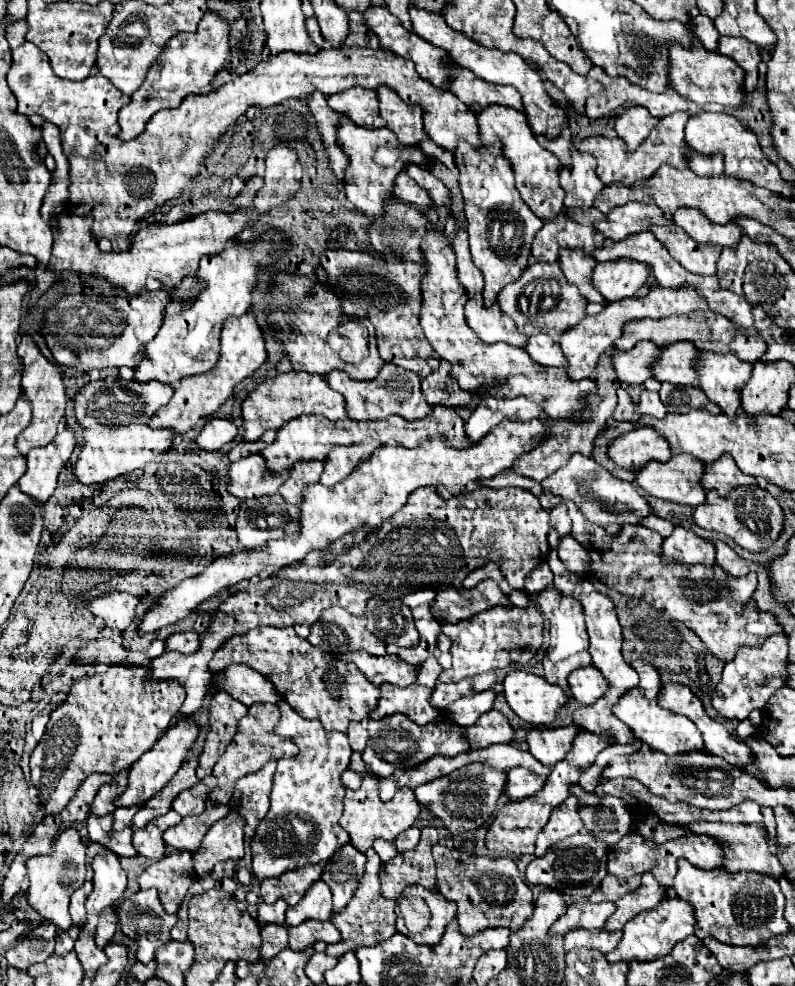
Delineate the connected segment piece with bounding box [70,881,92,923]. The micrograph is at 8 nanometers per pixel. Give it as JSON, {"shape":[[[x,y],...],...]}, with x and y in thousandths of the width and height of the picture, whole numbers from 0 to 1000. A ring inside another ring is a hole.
{"shape":[[[108,894],[96,906],[91,906],[91,916],[88,916],[88,928],[91,928],[91,934],[98,936],[103,932],[108,932],[108,922],[106,922],[106,914],[108,910],[113,908],[116,904],[116,894]]]}

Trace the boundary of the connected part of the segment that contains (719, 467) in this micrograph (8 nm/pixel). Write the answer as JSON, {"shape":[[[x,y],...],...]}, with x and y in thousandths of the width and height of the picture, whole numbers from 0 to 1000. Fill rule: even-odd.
{"shape":[[[908,461],[903,468],[891,470],[886,484],[883,484],[886,496],[901,496],[908,504],[916,504],[916,500],[933,492],[953,492],[953,488],[938,480],[933,480],[926,472],[926,468],[918,461]]]}

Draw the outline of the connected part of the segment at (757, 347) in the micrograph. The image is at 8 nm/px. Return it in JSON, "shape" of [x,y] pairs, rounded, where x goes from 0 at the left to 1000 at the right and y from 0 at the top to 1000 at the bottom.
{"shape":[[[873,315],[868,319],[845,319],[835,324],[808,324],[808,326],[792,326],[787,334],[782,334],[782,342],[777,344],[777,350],[772,354],[795,354],[803,346],[823,346],[825,350],[843,350],[853,346],[868,346],[883,356],[898,356],[898,358],[926,358],[933,366],[951,368],[958,364],[958,358],[964,358],[964,346],[958,346],[958,340],[951,334],[931,336],[918,324],[903,322],[896,315]]]}

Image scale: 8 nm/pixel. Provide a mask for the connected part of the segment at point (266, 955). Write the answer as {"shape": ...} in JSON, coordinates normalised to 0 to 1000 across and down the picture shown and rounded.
{"shape":[[[332,938],[327,946],[330,946],[330,960],[327,960],[330,973],[340,973],[340,971],[350,969],[355,962],[362,960],[360,940],[355,940],[355,938]]]}

